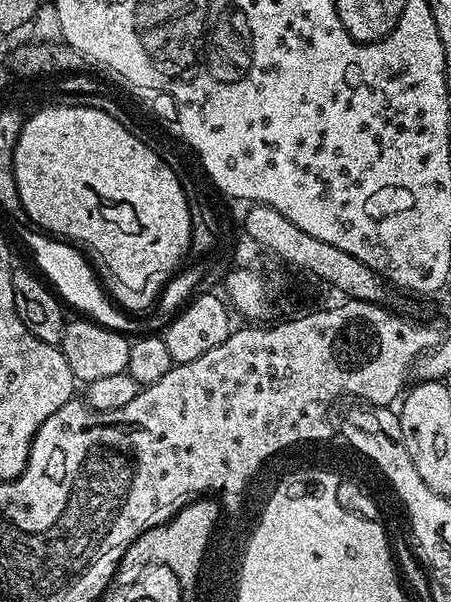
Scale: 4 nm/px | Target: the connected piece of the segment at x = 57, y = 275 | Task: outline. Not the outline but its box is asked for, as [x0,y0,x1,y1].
[30,232,143,336]

